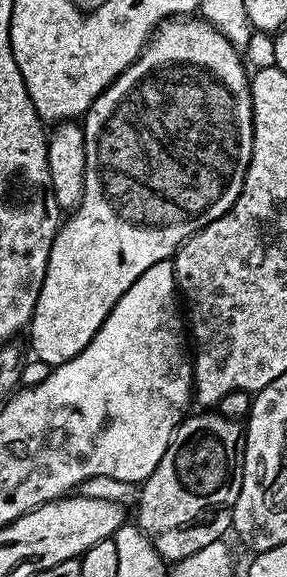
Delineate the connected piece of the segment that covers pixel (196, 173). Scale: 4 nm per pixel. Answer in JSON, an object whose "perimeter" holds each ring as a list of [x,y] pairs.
{"perimeter":[[[169,18],[151,33],[148,42],[140,51],[140,56],[125,72],[109,86],[105,92],[89,106],[82,117],[84,129],[84,145],[86,146],[86,182],[82,190],[79,204],[71,209],[72,216],[61,223],[50,250],[50,258],[46,266],[46,278],[42,282],[42,290],[38,294],[38,306],[32,315],[30,333],[32,332],[32,352],[47,366],[55,366],[70,362],[86,345],[92,341],[94,334],[102,326],[102,322],[110,314],[110,310],[134,286],[138,277],[150,270],[158,262],[176,255],[176,249],[194,235],[229,212],[238,198],[244,185],[246,170],[252,157],[252,86],[249,69],[244,69],[240,61],[241,53],[230,43],[216,27],[203,18]]]}

